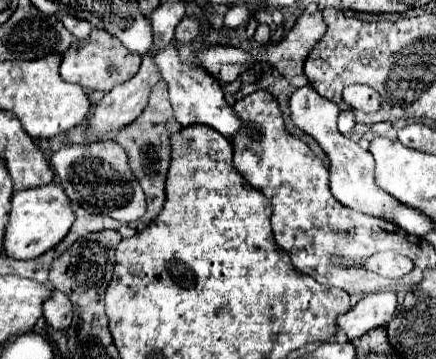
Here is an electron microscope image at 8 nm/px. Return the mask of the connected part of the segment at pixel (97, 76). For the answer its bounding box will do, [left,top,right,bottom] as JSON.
[60,28,142,92]

